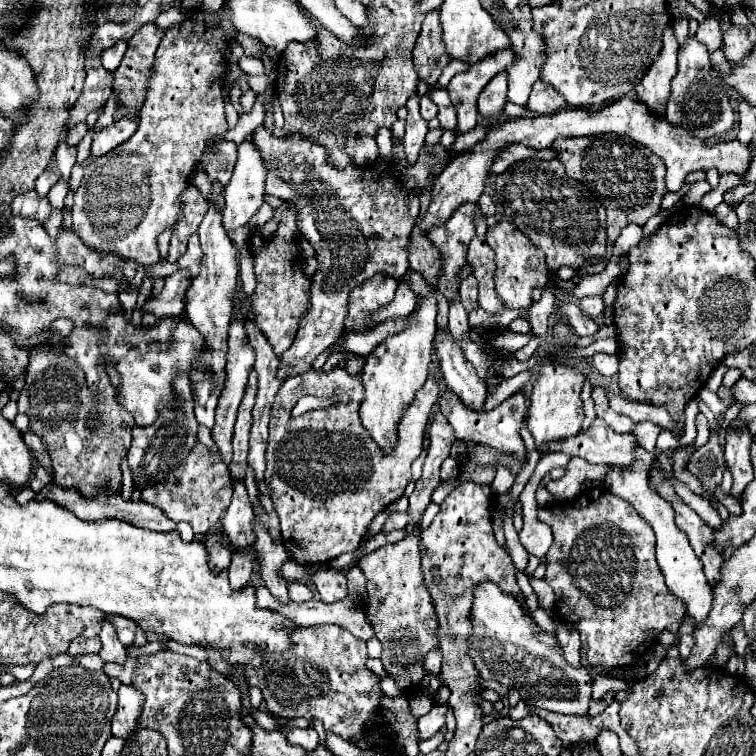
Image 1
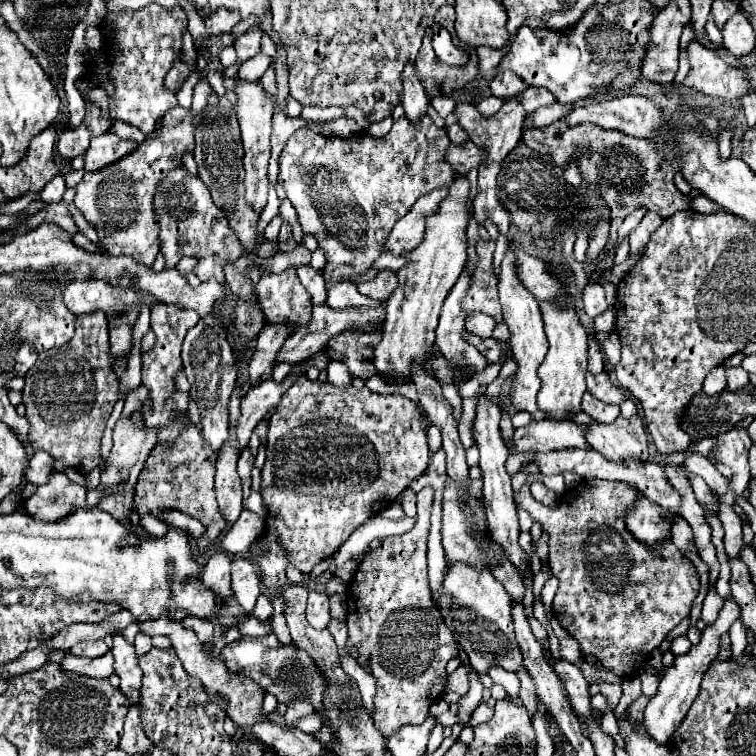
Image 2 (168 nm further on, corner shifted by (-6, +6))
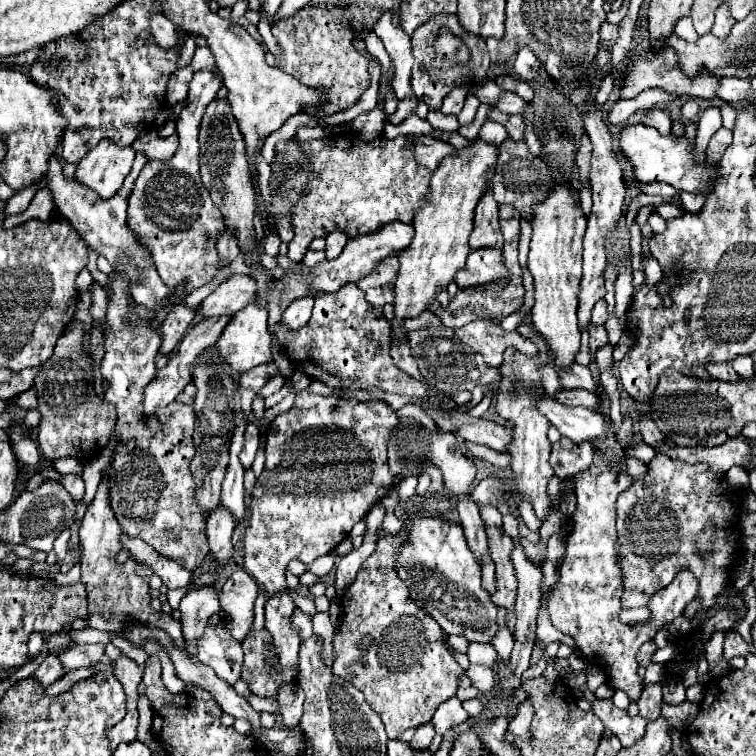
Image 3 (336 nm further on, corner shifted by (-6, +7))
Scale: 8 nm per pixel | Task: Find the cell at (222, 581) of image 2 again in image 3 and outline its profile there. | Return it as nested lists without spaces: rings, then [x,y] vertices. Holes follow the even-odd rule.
[[[198,587],[184,595],[180,601],[180,623],[184,633],[184,645],[190,655],[196,655],[196,643],[200,633],[208,625],[208,617],[220,613],[220,603],[214,587]]]

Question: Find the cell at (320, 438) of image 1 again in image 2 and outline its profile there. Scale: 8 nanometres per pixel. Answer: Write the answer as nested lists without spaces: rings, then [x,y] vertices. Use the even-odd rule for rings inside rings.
[[[302,374],[282,396],[268,422],[262,498],[270,514],[266,516],[264,534],[260,536],[260,542],[266,546],[266,554],[258,556],[250,548],[266,588],[278,590],[287,584],[284,570],[288,562],[304,574],[312,572],[312,568],[320,560],[330,558],[360,524],[392,506],[396,498],[428,468],[430,452],[426,430],[428,422],[414,400],[400,394],[382,396],[367,387],[354,388],[352,384],[338,388],[330,382],[310,380]]]

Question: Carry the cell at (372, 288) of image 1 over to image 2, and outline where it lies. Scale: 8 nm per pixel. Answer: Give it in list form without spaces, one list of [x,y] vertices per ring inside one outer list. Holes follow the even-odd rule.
[[[380,270],[374,280],[358,284],[358,292],[374,300],[388,300],[392,290],[396,290],[396,272],[392,270]]]

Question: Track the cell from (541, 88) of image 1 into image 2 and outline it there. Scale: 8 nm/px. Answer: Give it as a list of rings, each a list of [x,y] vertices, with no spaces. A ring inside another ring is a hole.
[[[532,86],[526,88],[520,94],[520,98],[522,98],[522,104],[524,104],[526,112],[534,112],[534,110],[538,110],[542,106],[552,106],[556,102],[556,98],[548,90],[544,90],[544,88],[532,88]]]

